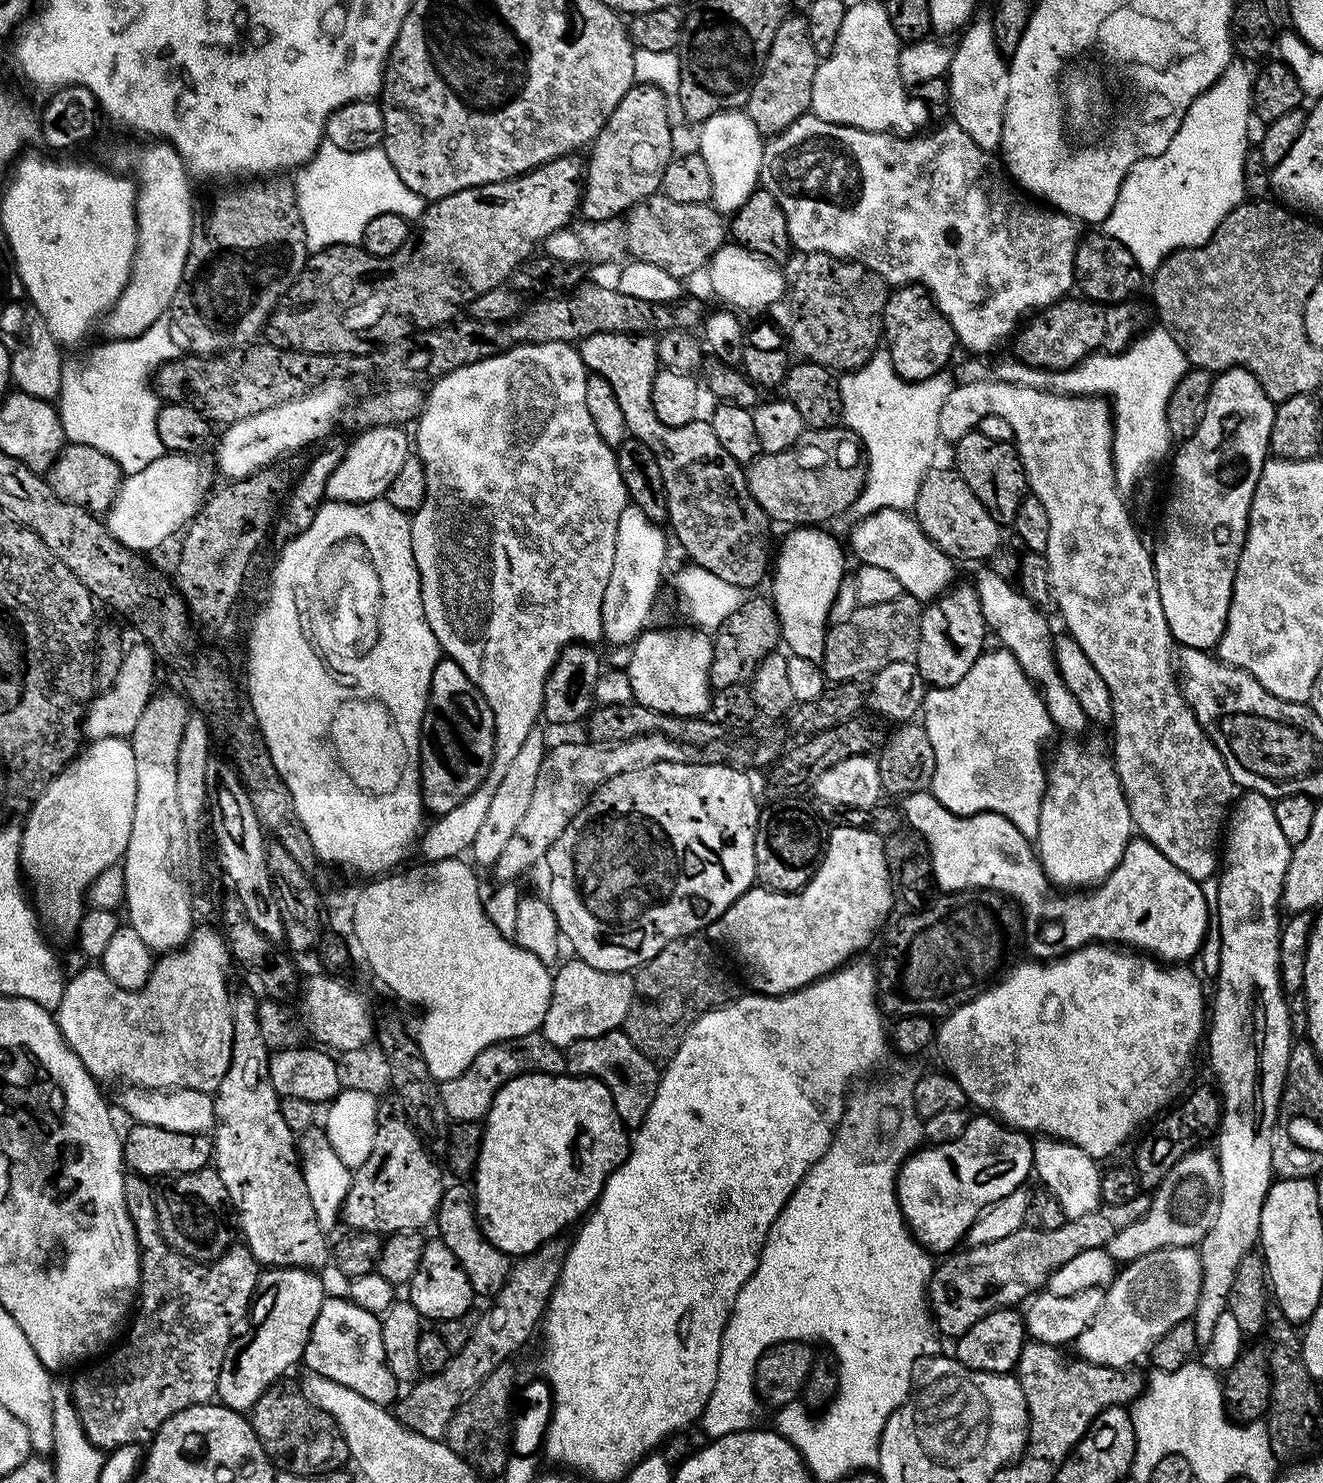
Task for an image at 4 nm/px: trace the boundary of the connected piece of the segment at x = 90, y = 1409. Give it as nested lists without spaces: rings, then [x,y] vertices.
[[[135,1174],[124,1178],[126,1210],[136,1231],[136,1245],[140,1248],[140,1283],[138,1303],[131,1317],[132,1329],[124,1345],[113,1356],[82,1373],[70,1387],[72,1405],[76,1407],[78,1418],[86,1430],[86,1438],[90,1438],[93,1446],[101,1450],[121,1448],[127,1444],[143,1445],[151,1441],[166,1418],[195,1404],[207,1404],[216,1396],[218,1374],[234,1340],[232,1323],[249,1315],[258,1288],[258,1265],[246,1246],[229,1247],[211,1262],[189,1260],[169,1247],[156,1217],[154,1188],[148,1184],[151,1183],[145,1177]]]

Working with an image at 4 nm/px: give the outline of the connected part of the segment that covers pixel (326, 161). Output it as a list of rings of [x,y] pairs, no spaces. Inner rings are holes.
[[[324,142],[295,176],[296,205],[312,250],[329,248],[332,244],[360,244],[371,216],[398,214],[412,222],[423,214],[426,207],[424,197],[414,194],[414,190],[398,178],[383,147],[347,152]]]

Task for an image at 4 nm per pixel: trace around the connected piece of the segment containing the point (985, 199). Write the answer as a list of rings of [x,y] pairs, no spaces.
[[[809,114],[798,118],[790,127],[765,143],[760,184],[767,192],[774,194],[774,198],[778,198],[778,206],[782,206],[782,214],[786,214],[788,239],[795,251],[797,248],[800,254],[825,252],[835,256],[837,260],[854,260],[858,264],[866,265],[870,271],[878,273],[892,286],[921,284],[923,288],[927,288],[928,295],[936,303],[938,311],[950,322],[950,326],[956,332],[959,347],[969,348],[972,351],[969,353],[980,354],[976,352],[988,352],[999,340],[1006,339],[1008,335],[1009,339],[1029,314],[1039,313],[1051,304],[1065,299],[1071,293],[1068,291],[1073,291],[1076,278],[1074,254],[1080,242],[1082,228],[1065,212],[1041,206],[1035,199],[1025,195],[1006,175],[1001,161],[989,149],[978,146],[978,142],[974,142],[974,138],[970,138],[970,134],[962,130],[962,126],[958,126],[955,122],[944,122],[937,128],[940,129],[930,133],[929,136],[867,132],[861,128],[822,122],[822,118]]]

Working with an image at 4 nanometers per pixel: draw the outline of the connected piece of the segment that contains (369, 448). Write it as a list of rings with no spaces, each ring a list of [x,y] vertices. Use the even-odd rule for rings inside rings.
[[[403,427],[365,428],[352,445],[344,448],[344,457],[326,482],[325,497],[331,502],[365,504],[379,500],[387,493],[390,482],[402,470],[402,462],[410,459],[410,436]]]

